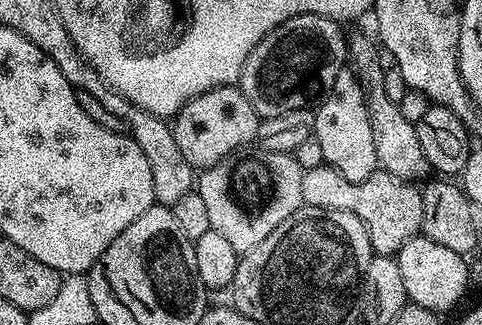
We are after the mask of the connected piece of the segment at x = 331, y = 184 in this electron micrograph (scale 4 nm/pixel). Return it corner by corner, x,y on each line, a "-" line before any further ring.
319,164
304,171
301,198
308,208
341,209
361,218
376,255
396,255
405,242
422,231
420,189
382,170
377,170
365,182
351,183
327,164

